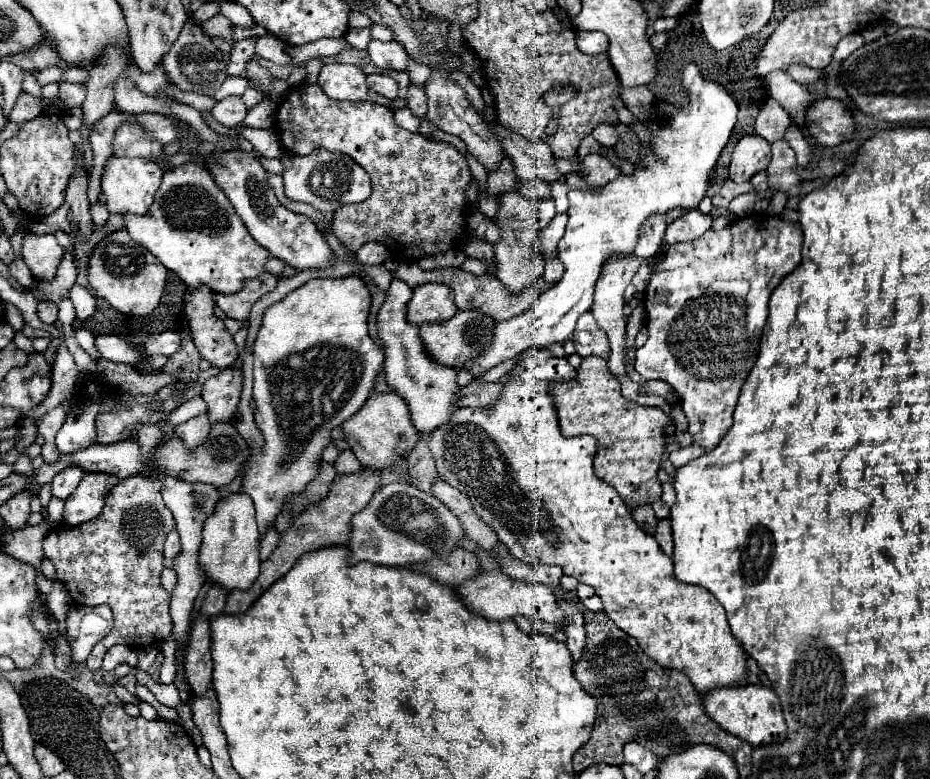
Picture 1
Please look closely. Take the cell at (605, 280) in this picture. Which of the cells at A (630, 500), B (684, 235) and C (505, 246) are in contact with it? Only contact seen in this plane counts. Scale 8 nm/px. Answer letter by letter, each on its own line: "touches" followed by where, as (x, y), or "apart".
A: touches (610, 371)
B: apart
C: apart

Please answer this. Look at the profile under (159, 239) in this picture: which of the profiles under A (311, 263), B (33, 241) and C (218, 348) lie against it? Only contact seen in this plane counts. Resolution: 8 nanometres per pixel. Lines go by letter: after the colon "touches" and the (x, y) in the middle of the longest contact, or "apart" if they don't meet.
A: touches (237, 213)
B: apart
C: touches (200, 285)

